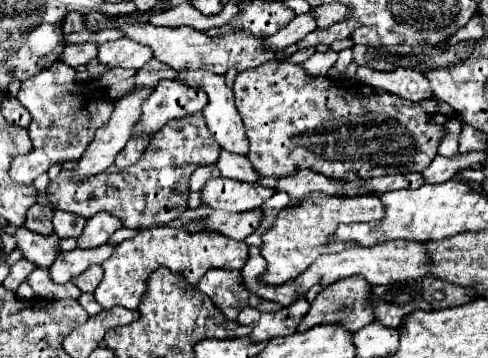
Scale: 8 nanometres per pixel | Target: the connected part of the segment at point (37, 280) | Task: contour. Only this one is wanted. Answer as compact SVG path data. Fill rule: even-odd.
M36 268L28 280L26 280L34 294L40 298L48 298L48 300L62 300L62 298L80 298L80 288L74 286L72 282L66 284L54 284L48 270L46 268Z

